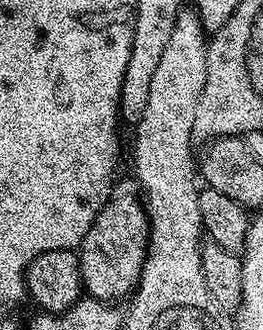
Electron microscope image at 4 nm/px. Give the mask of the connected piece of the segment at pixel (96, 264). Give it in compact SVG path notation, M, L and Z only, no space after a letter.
M131 181L121 183L112 190L111 196L97 213L93 225L87 230L83 242L77 248L79 278L86 294L93 299L119 301L123 294L126 296L138 284L139 275L143 272L143 265L147 260L147 240L149 238L147 211L143 208L143 200L136 184Z

